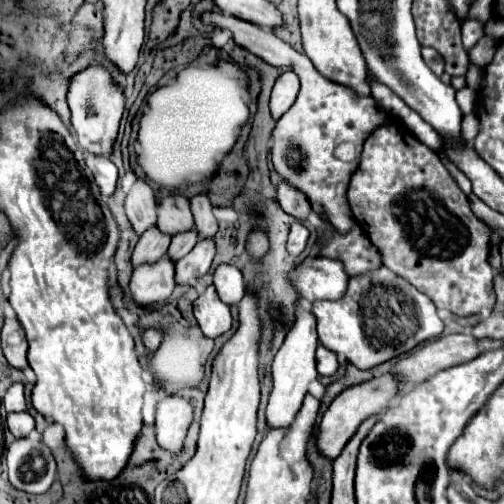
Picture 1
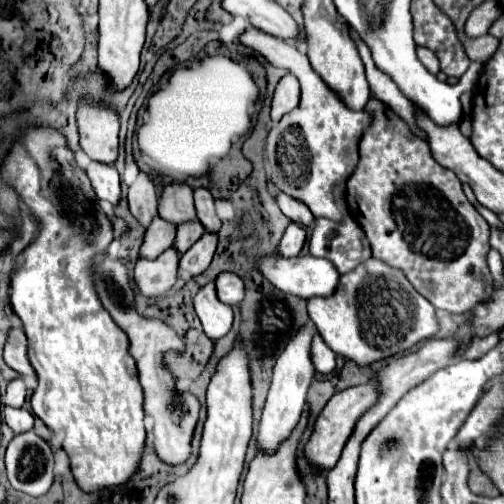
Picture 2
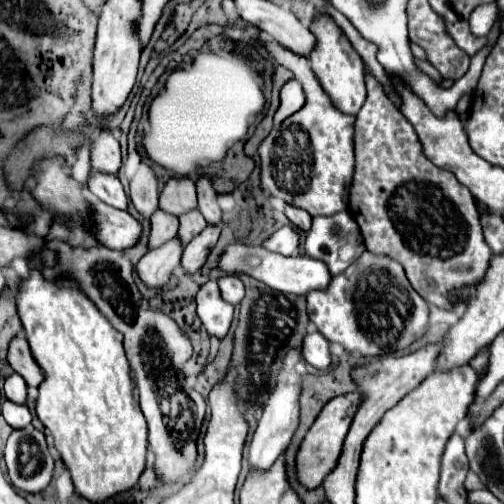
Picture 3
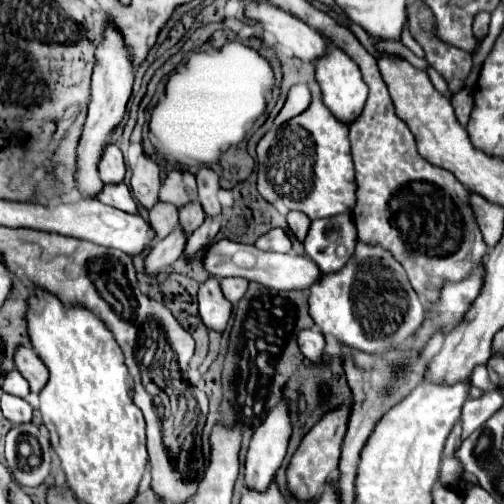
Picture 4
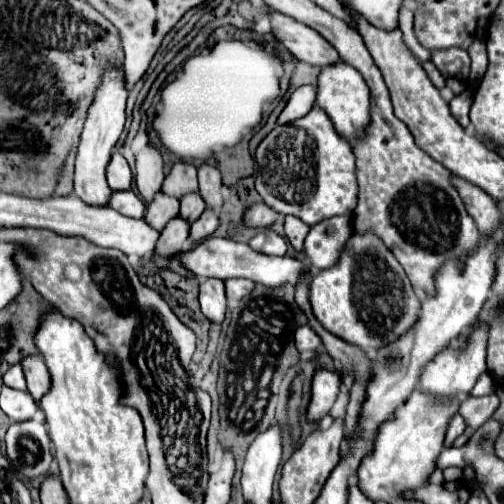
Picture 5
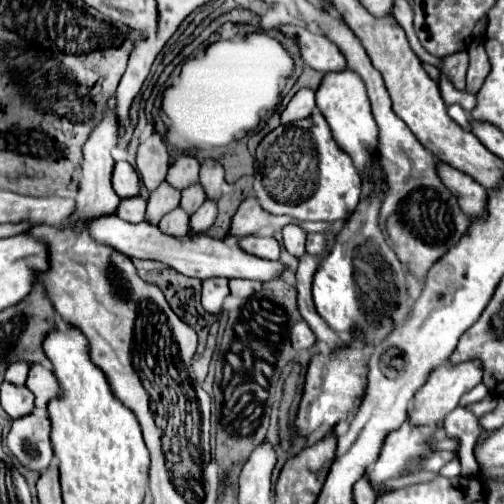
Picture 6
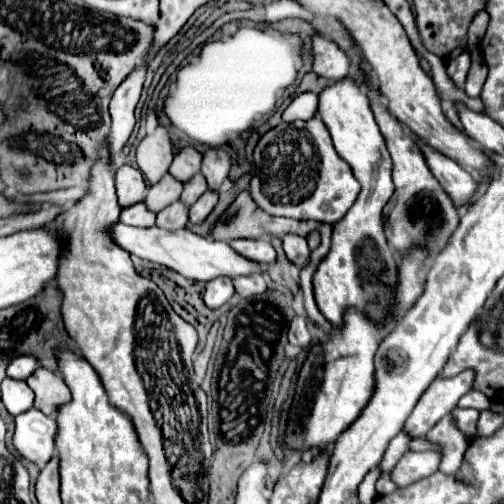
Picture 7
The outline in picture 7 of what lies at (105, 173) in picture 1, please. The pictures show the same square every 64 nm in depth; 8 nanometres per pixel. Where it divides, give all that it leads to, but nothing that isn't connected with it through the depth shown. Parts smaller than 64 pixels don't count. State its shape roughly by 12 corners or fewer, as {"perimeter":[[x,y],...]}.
{"perimeter":[[144,202],[124,208],[120,222],[136,228],[152,228],[154,214]]}

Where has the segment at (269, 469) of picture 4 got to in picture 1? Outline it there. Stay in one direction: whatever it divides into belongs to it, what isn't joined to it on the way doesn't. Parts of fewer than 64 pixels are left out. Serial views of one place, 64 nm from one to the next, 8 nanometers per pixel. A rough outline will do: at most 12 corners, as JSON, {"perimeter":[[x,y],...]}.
{"perimeter":[[306,304],[272,364],[268,428],[288,428],[316,372]]}

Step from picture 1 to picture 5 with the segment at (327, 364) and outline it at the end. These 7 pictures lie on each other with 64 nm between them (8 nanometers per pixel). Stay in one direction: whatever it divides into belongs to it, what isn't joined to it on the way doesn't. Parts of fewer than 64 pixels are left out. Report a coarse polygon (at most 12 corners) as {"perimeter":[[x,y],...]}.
{"perimeter":[[310,326],[294,332],[298,352],[316,352],[322,340]]}

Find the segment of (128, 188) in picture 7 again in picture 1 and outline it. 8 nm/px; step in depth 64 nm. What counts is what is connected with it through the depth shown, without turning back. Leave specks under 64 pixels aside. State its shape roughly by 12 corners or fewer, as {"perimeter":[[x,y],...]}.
{"perimeter":[[102,68],[74,76],[72,126],[84,152],[112,154],[124,92]]}

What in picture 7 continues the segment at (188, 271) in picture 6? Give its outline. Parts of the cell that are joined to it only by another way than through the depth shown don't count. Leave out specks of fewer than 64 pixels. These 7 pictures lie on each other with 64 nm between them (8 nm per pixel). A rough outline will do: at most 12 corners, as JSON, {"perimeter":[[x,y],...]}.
{"perimeter":[[112,228],[130,254],[190,280],[246,276],[260,266],[186,228]]}

